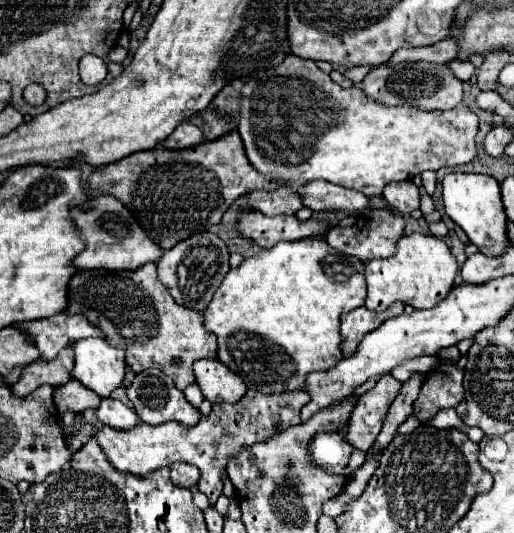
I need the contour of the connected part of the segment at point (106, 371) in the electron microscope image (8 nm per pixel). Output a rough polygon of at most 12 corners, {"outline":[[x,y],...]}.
{"outline":[[100,337],[74,347],[72,377],[100,397],[126,375],[122,349]]}

